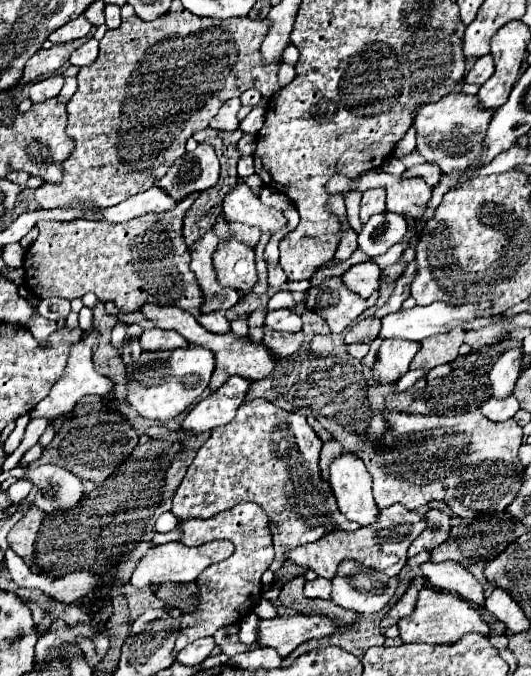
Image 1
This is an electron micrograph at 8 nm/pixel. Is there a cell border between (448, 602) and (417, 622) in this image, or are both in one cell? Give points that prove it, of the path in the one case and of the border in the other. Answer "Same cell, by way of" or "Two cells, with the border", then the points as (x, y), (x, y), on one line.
Same cell, by way of (431, 609)

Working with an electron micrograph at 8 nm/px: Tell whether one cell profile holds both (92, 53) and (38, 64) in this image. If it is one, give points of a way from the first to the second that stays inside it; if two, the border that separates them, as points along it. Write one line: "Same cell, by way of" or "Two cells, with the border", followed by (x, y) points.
Two cells, with the border (68, 65), (70, 55), (84, 45), (86, 41), (94, 38)

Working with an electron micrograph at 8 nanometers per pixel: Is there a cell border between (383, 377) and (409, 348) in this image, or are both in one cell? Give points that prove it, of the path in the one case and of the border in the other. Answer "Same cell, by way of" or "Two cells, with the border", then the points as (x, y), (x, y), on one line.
Same cell, by way of (392, 360)

